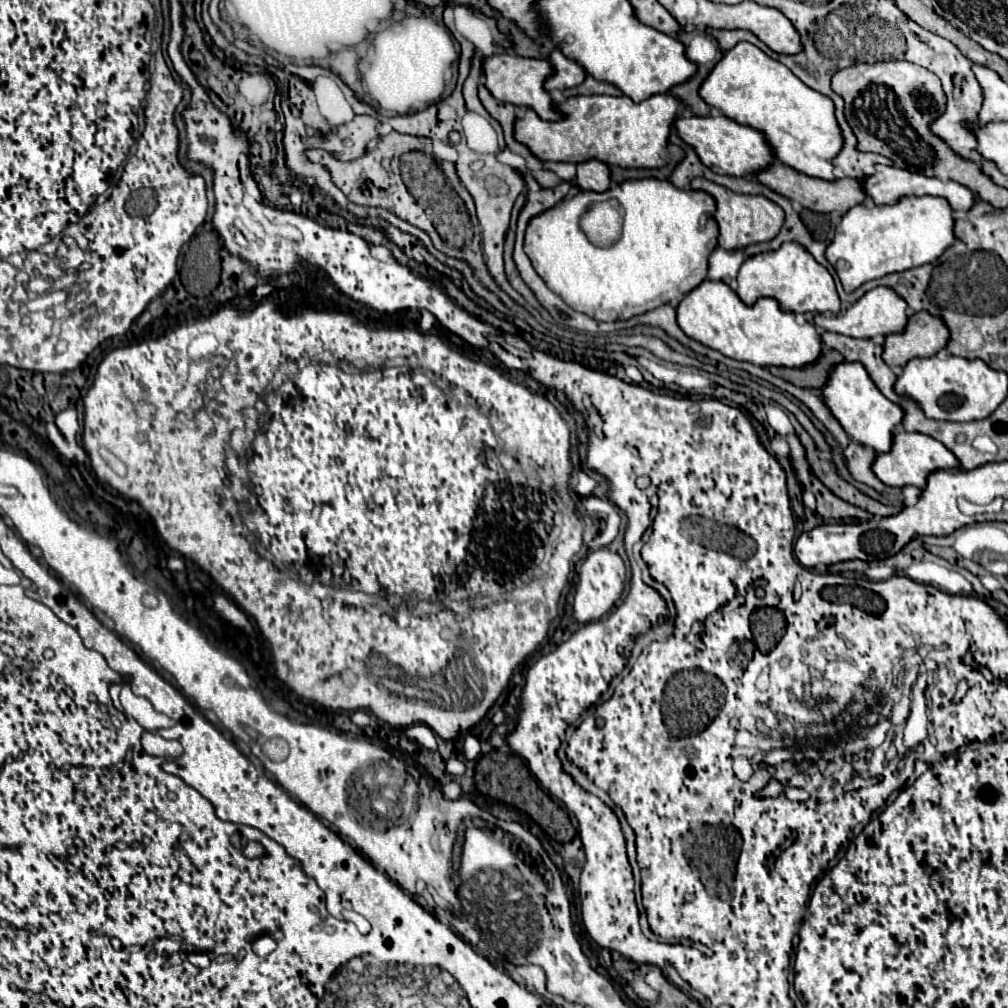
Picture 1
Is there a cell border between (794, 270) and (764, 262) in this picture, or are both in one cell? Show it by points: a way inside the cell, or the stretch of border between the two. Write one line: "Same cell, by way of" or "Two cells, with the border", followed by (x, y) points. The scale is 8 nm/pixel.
Same cell, by way of (779, 265)

